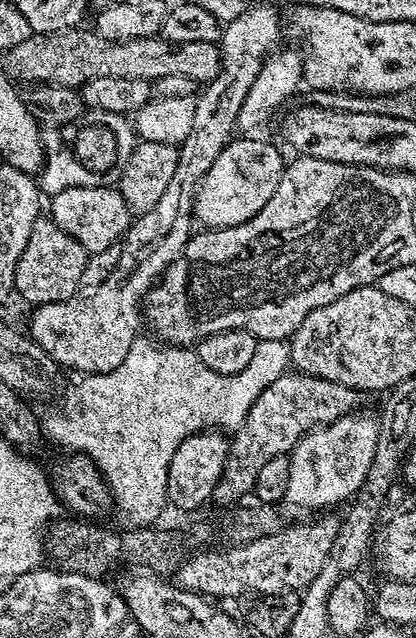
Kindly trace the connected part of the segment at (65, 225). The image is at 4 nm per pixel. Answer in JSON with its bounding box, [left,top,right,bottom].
[49,187,133,255]

